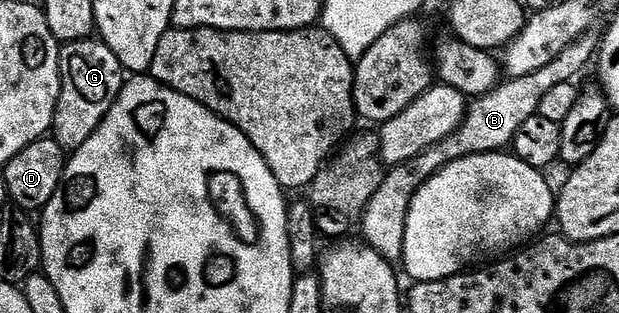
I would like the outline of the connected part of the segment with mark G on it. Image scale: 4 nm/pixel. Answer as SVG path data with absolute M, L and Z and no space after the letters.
M101 40L66 43L59 51L61 92L50 128L57 145L65 152L74 152L97 132L123 90L125 71L117 56Z

